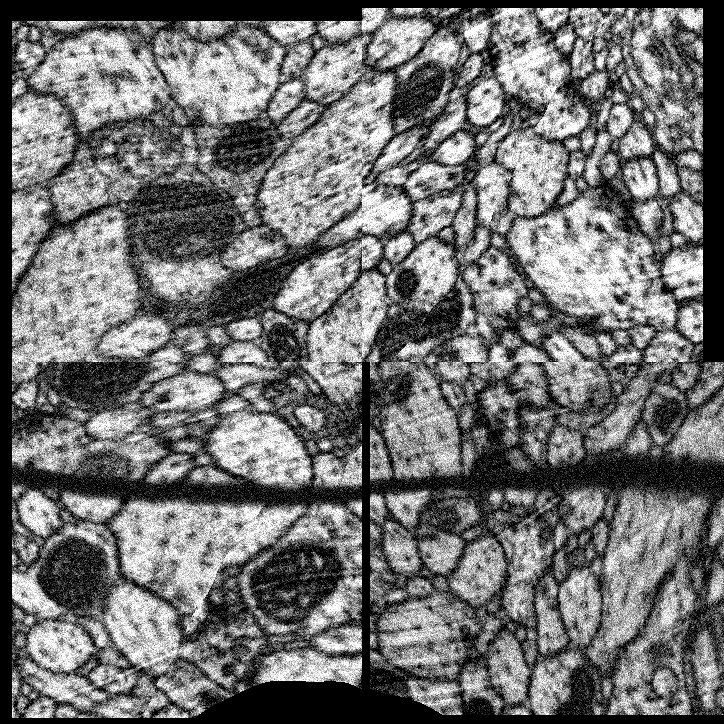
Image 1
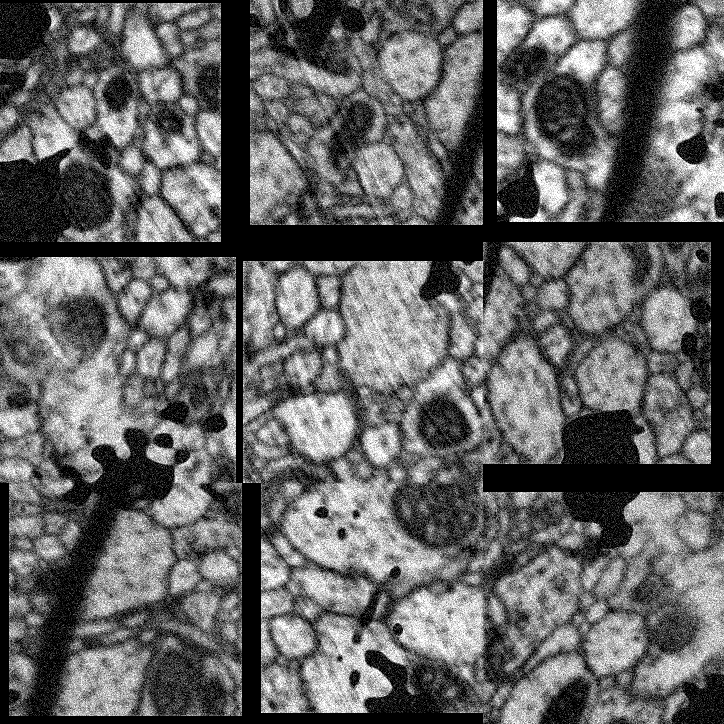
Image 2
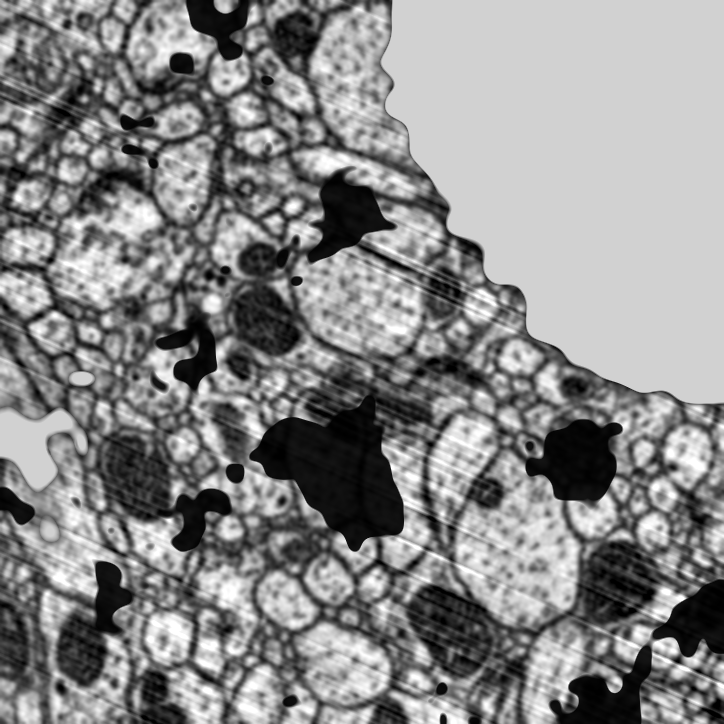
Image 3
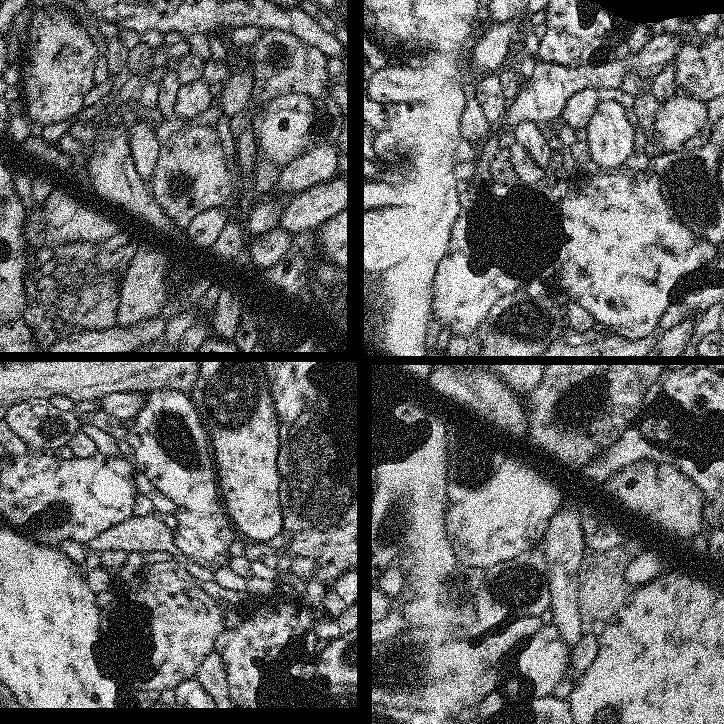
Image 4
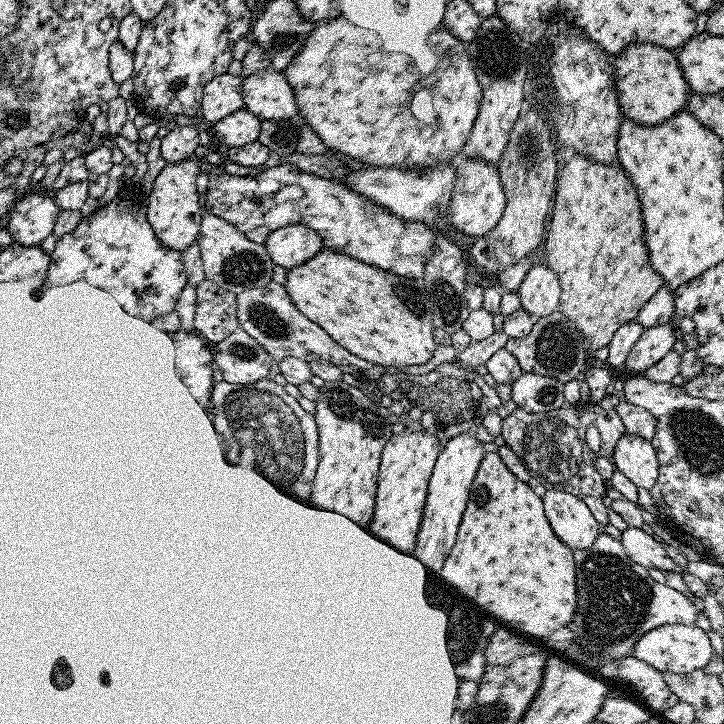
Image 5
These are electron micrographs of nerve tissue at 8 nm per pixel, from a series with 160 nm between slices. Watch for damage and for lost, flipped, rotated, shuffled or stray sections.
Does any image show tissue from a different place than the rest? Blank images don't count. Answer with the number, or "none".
4

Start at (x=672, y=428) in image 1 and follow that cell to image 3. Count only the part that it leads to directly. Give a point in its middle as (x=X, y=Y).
(x=81, y=400)

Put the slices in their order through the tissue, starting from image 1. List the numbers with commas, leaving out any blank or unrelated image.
1, 3, 5, 2

